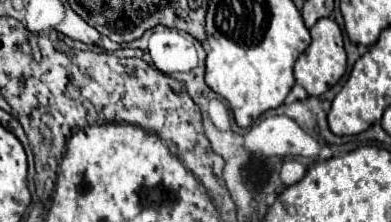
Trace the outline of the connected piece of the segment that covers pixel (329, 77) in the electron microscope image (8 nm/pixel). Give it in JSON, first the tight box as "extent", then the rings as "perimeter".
{"extent":[295,17,347,95],"perimeter":[[[325,17],[319,19],[319,23],[315,23],[315,27],[311,27],[311,45],[299,55],[299,59],[295,61],[295,81],[307,91],[307,95],[323,95],[325,91],[329,91],[345,73],[347,69],[347,57],[345,57],[345,49],[343,49],[343,35],[339,25]]]}

